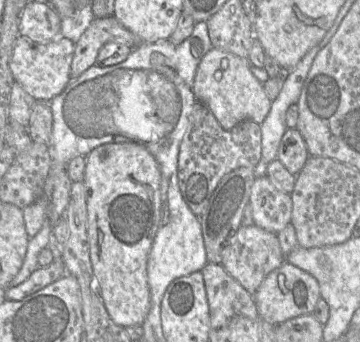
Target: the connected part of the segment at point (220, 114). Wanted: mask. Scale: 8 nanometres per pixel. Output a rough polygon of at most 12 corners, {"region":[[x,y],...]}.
{"region":[[212,47],[193,82],[229,130],[271,102],[248,58]]}

